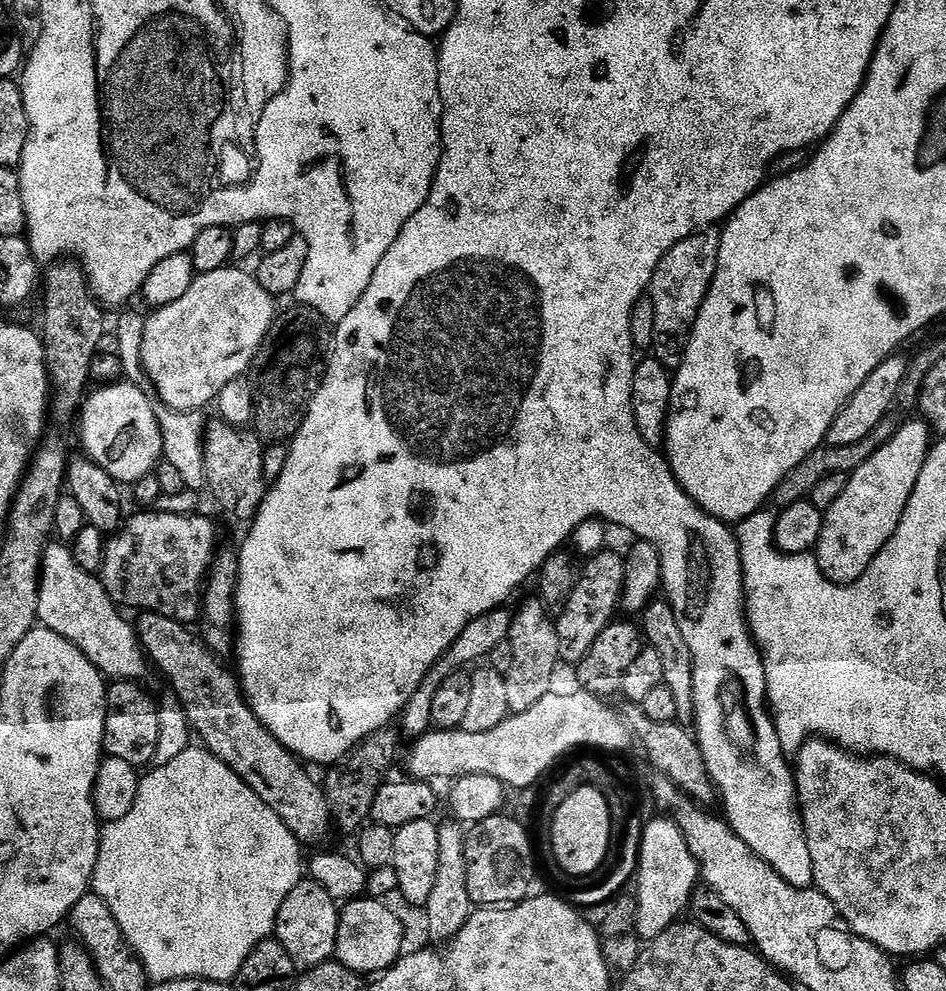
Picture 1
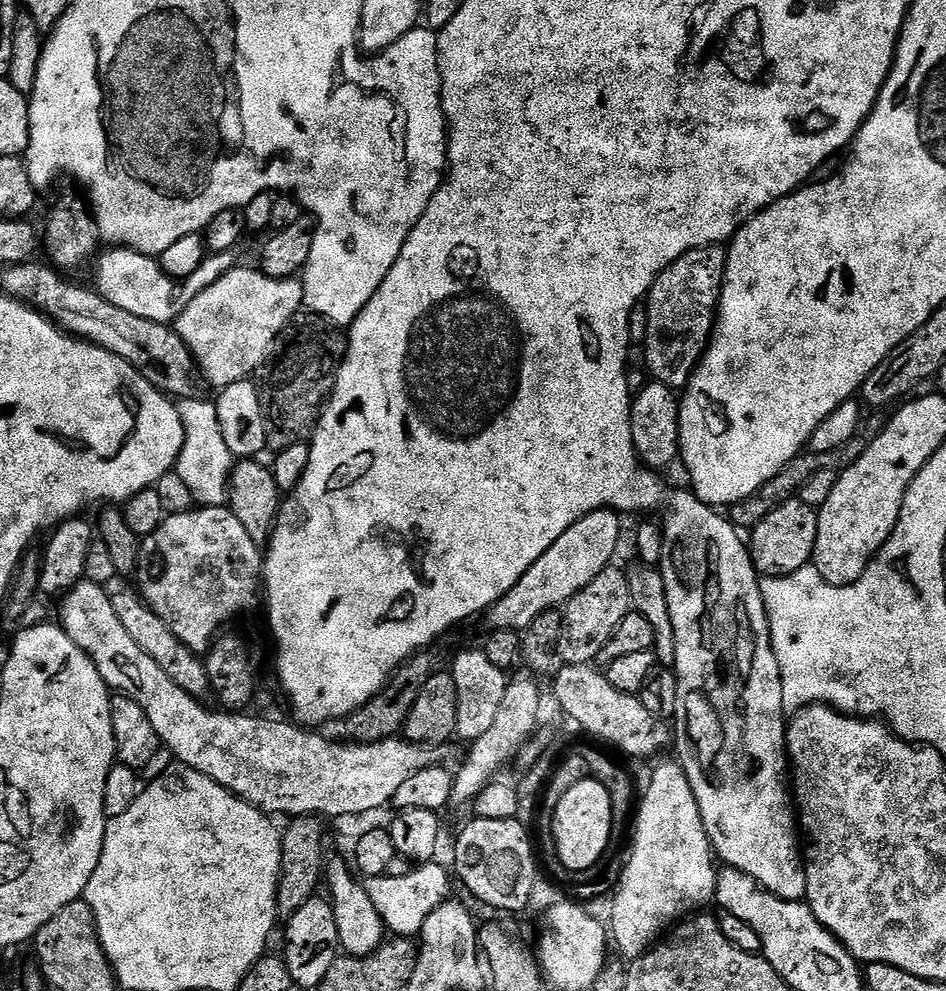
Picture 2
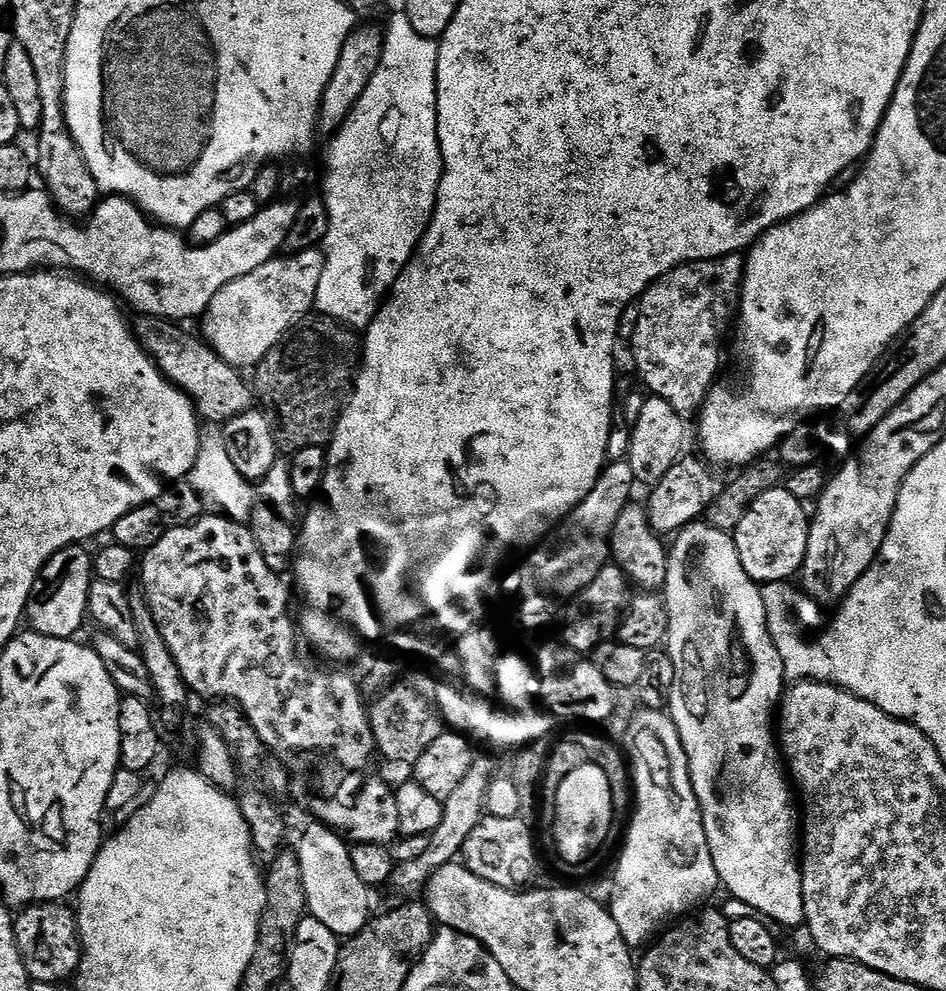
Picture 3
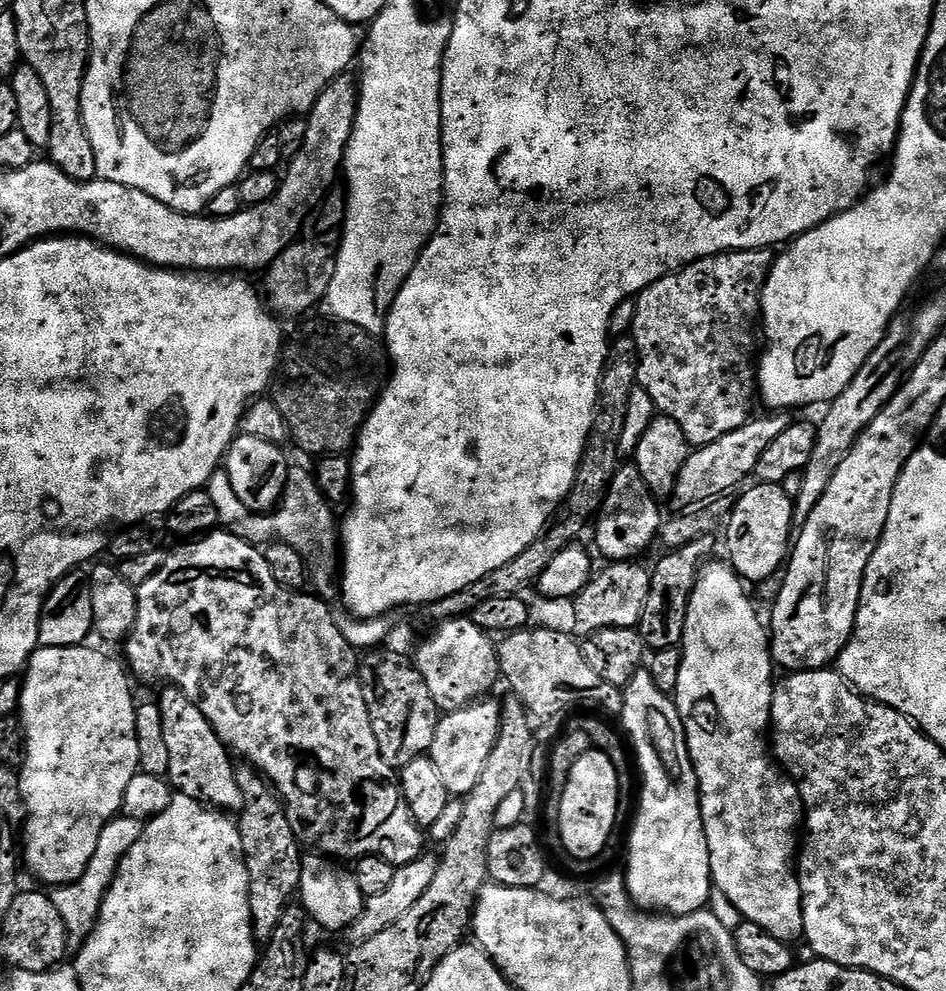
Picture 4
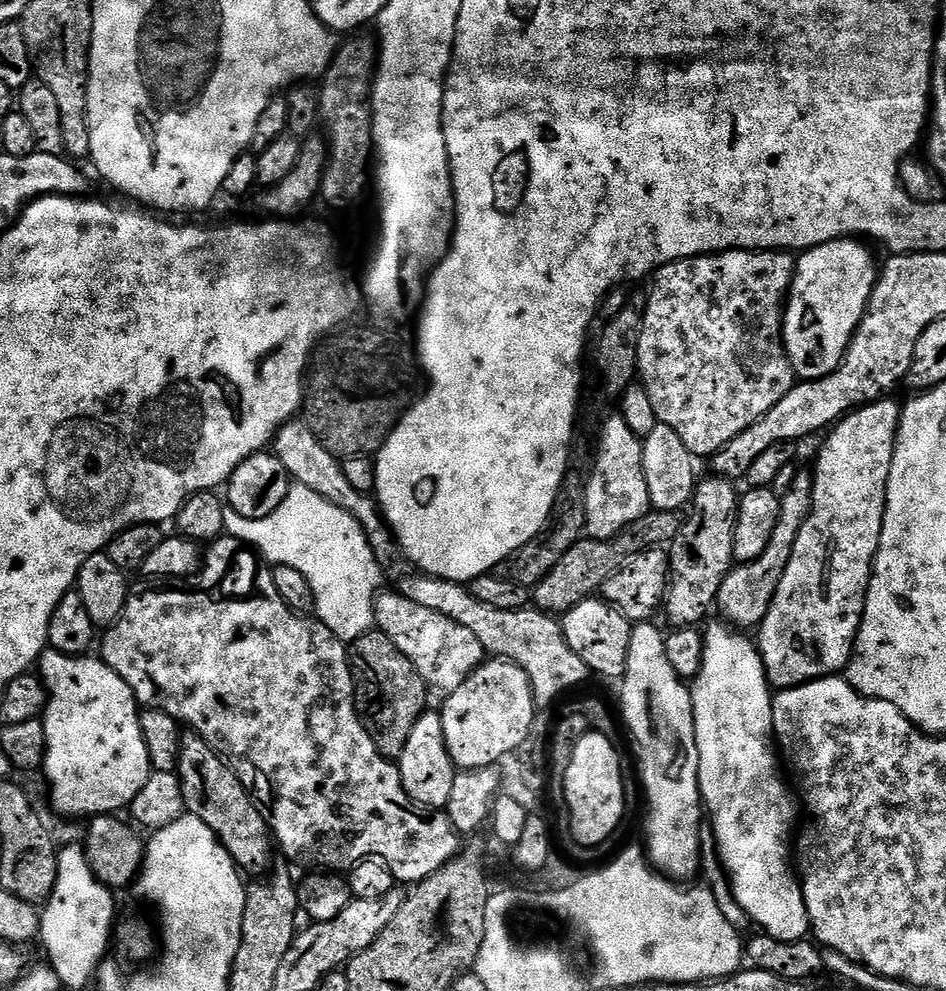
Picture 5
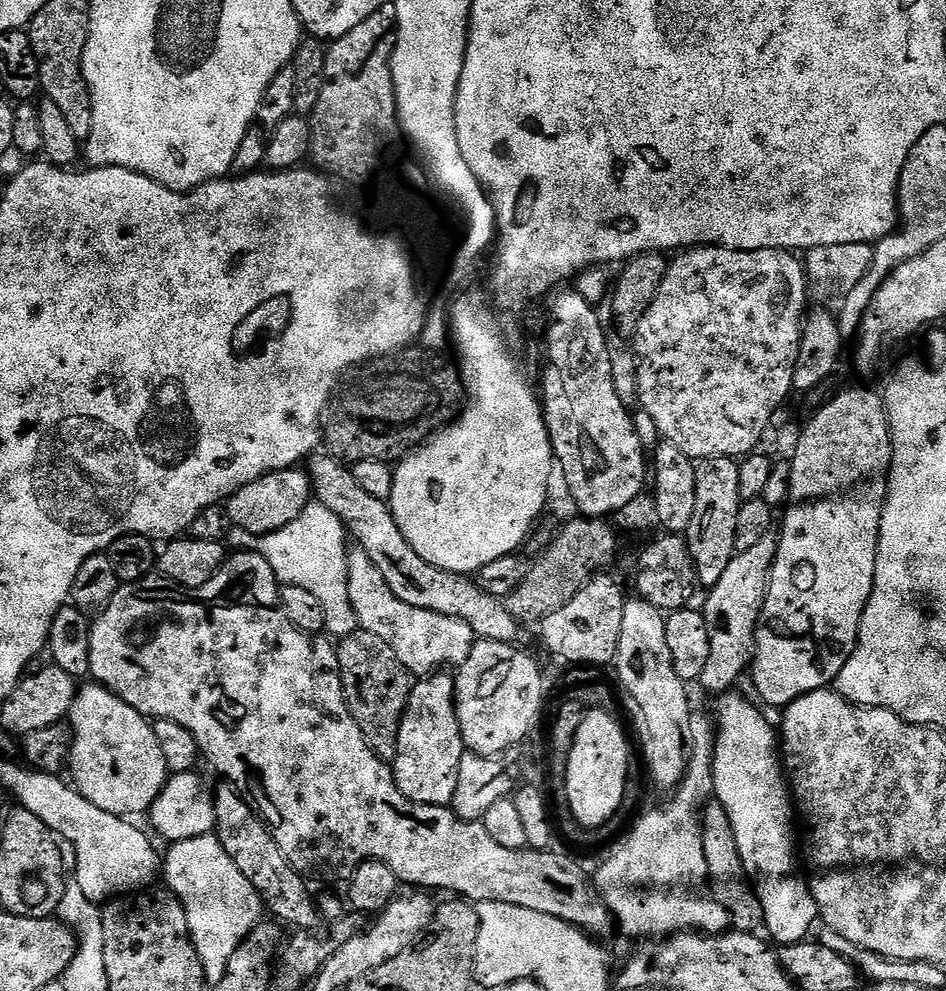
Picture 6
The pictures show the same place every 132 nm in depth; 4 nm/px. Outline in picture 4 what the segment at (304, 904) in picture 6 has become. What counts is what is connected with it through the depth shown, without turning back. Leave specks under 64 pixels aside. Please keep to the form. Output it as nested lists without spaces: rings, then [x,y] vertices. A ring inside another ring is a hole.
[[[164,686],[160,690],[158,703],[162,716],[162,731],[164,731],[166,747],[170,757],[170,766],[166,777],[169,785],[179,795],[194,798],[199,804],[206,804],[217,810],[239,809],[240,791],[236,785],[237,765],[232,764],[232,760],[234,761],[233,753],[220,741],[214,726],[210,726],[206,714],[202,714],[202,710],[198,710],[198,706],[194,702],[190,702],[190,698],[186,698],[186,694],[182,689]]]

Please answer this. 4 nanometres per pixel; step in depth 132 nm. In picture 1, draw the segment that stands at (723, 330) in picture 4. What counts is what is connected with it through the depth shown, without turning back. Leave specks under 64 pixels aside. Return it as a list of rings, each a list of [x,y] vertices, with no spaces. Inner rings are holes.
[[[713,226],[682,238],[682,242],[675,244],[660,259],[654,270],[650,285],[650,295],[654,302],[654,338],[651,351],[655,359],[663,362],[670,370],[679,368],[684,361],[684,350],[688,347],[692,324],[698,318],[702,302],[714,282],[720,233],[721,229]]]

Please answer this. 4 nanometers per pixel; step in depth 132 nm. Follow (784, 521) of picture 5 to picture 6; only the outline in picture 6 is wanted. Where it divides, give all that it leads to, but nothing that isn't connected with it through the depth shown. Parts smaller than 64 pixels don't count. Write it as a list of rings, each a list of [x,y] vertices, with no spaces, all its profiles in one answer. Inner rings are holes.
[[[767,534],[760,541],[754,543],[750,550],[737,552],[730,566],[726,566],[722,578],[707,593],[708,601],[702,605],[706,618],[706,626],[710,626],[710,659],[706,662],[706,670],[702,670],[698,684],[711,694],[723,694],[737,687],[740,675],[749,671],[756,651],[756,627],[760,624],[760,615],[766,602],[766,594],[772,577],[772,567],[776,561],[777,537]]]

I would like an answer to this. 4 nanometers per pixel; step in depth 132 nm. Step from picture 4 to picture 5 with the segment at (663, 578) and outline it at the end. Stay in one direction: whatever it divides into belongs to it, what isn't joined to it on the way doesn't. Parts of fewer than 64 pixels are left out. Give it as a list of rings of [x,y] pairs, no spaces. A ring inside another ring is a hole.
[[[712,474],[709,477],[709,480],[701,479],[697,483],[690,511],[680,528],[680,533],[672,539],[668,552],[670,575],[662,612],[663,615],[668,615],[673,629],[694,628],[703,625],[709,619],[708,611],[711,608],[713,611],[718,594],[722,590],[722,582],[734,566],[737,485],[722,476]]]

